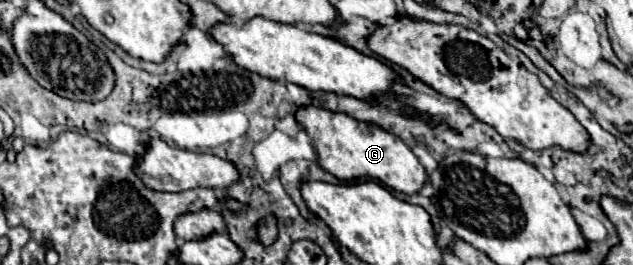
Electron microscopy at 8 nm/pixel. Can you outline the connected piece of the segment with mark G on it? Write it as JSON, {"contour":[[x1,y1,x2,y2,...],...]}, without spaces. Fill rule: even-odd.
{"contour":[[304,107,296,113,298,123,314,141,318,151,318,163,322,169,338,177,340,181,354,179,374,179,394,191,414,195,428,181,426,169,420,165,418,157,408,145,396,135,364,121,356,121,344,113,332,113,320,107]]}

